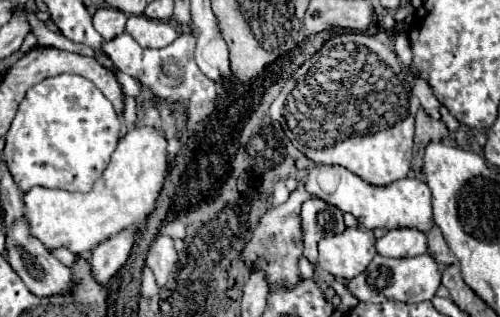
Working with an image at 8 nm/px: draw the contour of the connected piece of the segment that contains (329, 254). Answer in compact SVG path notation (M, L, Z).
M345 229L345 233L319 241L321 269L345 281L363 273L375 255L373 239L361 229Z

